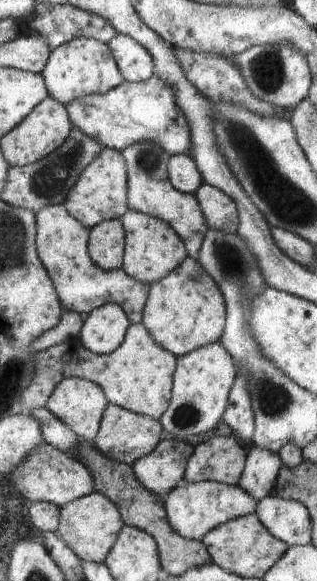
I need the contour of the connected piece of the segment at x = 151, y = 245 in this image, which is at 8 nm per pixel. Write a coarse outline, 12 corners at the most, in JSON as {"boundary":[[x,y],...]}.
{"boundary":[[129,210],[122,267],[151,285],[189,251],[176,228]]}

